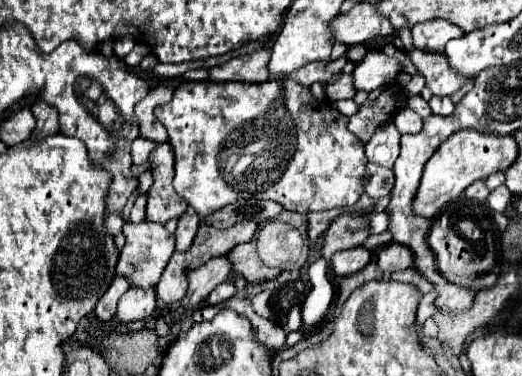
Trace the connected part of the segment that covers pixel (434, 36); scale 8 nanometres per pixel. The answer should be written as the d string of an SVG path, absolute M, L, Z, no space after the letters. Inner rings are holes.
M433 20L413 26L413 48L429 50L429 52L443 52L445 44L453 38L461 38L461 30L445 20Z

